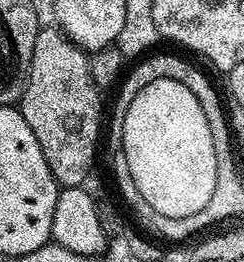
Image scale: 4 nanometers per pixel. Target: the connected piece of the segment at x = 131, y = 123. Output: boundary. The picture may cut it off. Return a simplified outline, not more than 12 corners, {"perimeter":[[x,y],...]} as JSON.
{"perimeter":[[149,82],[122,163],[171,218],[205,210],[218,160],[189,86]]}

